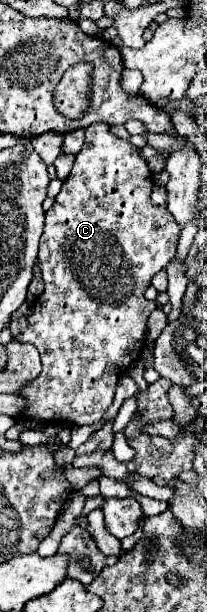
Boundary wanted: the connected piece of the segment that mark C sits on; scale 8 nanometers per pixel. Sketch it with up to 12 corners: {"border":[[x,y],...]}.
{"border":[[92,123],[46,211],[22,417],[98,423],[180,225]]}

